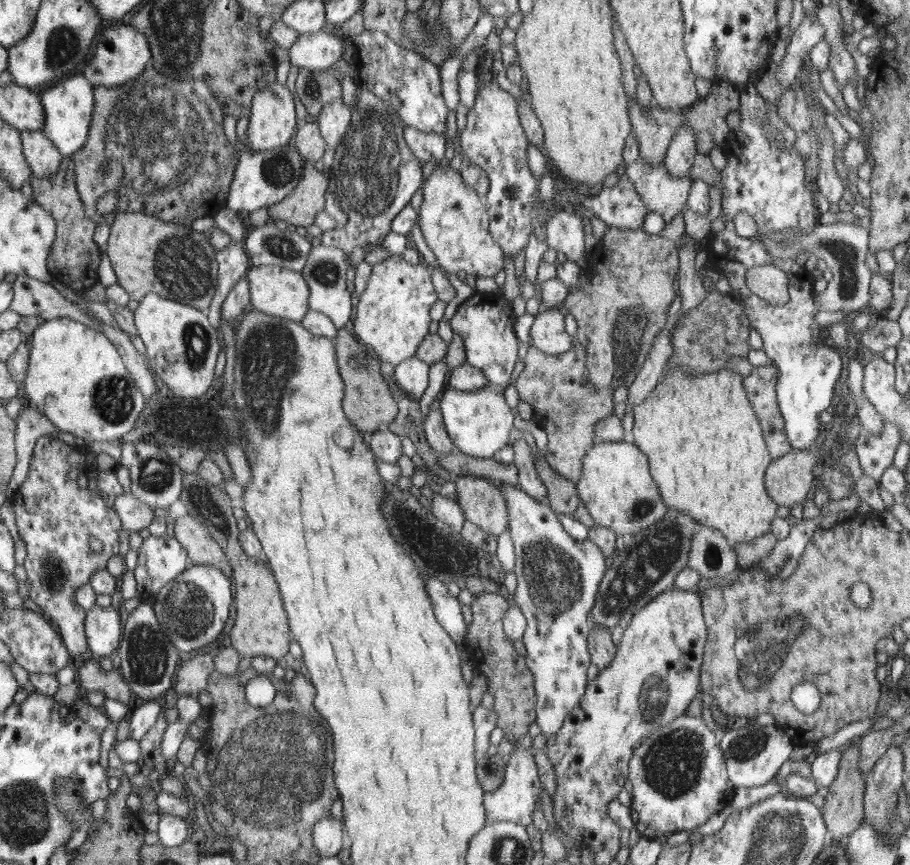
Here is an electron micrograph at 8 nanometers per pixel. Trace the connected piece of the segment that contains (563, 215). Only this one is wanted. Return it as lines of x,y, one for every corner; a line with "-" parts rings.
560,211
547,223
545,243
550,249
564,254
568,262
578,264
585,254
583,216
579,213

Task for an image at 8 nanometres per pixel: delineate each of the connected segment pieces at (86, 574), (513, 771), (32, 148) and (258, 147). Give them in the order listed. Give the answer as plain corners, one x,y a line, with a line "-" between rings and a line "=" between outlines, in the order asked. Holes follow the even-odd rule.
44,435
36,441
26,480
18,489
18,496
22,498
24,504
12,504
12,512
14,512
19,536
26,545
27,556
23,565
27,572
27,580
30,580
32,584
29,587
31,606
37,608
59,631
63,642
70,651
72,660
84,662
88,658
86,614
77,603
75,592
79,586
89,584
93,573
104,570
108,560
114,554
118,554
122,524
120,524
120,518
116,516
114,508
106,504
103,494
96,489
90,492
88,486
84,490
78,488
80,456
78,456
78,452
74,454
72,450
64,450
64,456
62,456
60,454
62,442
54,440
52,436
58,438
58,435
-
90,538
98,538
102,542
102,552
90,550
90,544
88,544
=
520,748
512,751
505,759
505,778
503,783
495,791
488,791
485,797
488,818
493,822
500,820
513,821
522,826
532,824
532,814
536,806
540,804
540,778
538,778
539,768
536,768
536,753
532,748
=
42,130
21,131
21,141
24,156
34,177
44,178
62,168
59,148
=
278,81
268,83
258,90
252,101
247,132
248,142
254,149
252,154
285,147
296,131
296,110
294,110
294,98
292,98
290,90

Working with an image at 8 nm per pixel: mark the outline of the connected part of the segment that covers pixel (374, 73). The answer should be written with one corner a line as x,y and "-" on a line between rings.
365,28
361,34
349,39
354,62
353,78
361,88
367,88
378,98
391,104
405,126
429,133
443,133
446,130
448,108
444,104
439,67
418,53
416,48
399,46
392,38
387,41
386,50
382,53
376,40
376,31

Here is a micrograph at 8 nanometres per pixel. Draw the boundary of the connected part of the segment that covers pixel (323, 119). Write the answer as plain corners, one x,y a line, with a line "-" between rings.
341,98
325,104
315,120
323,130
328,146
336,149
343,141
352,118
351,108

